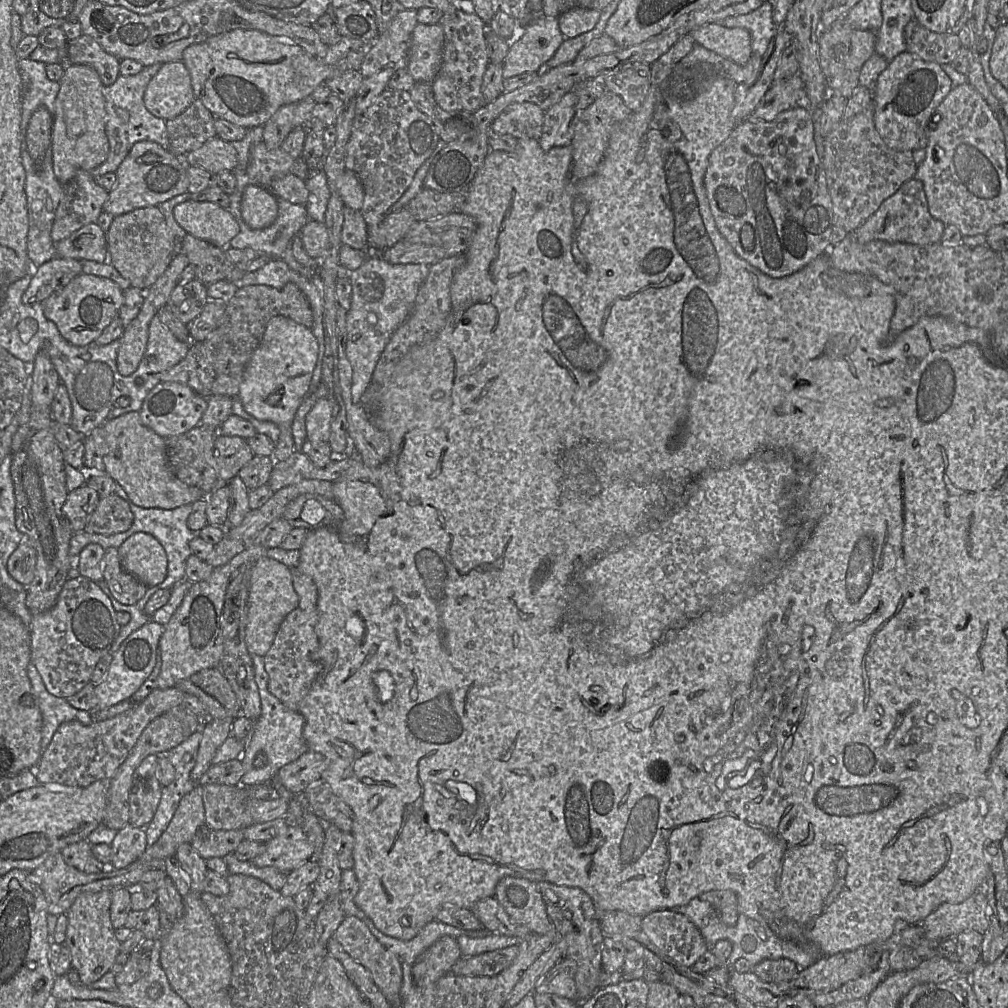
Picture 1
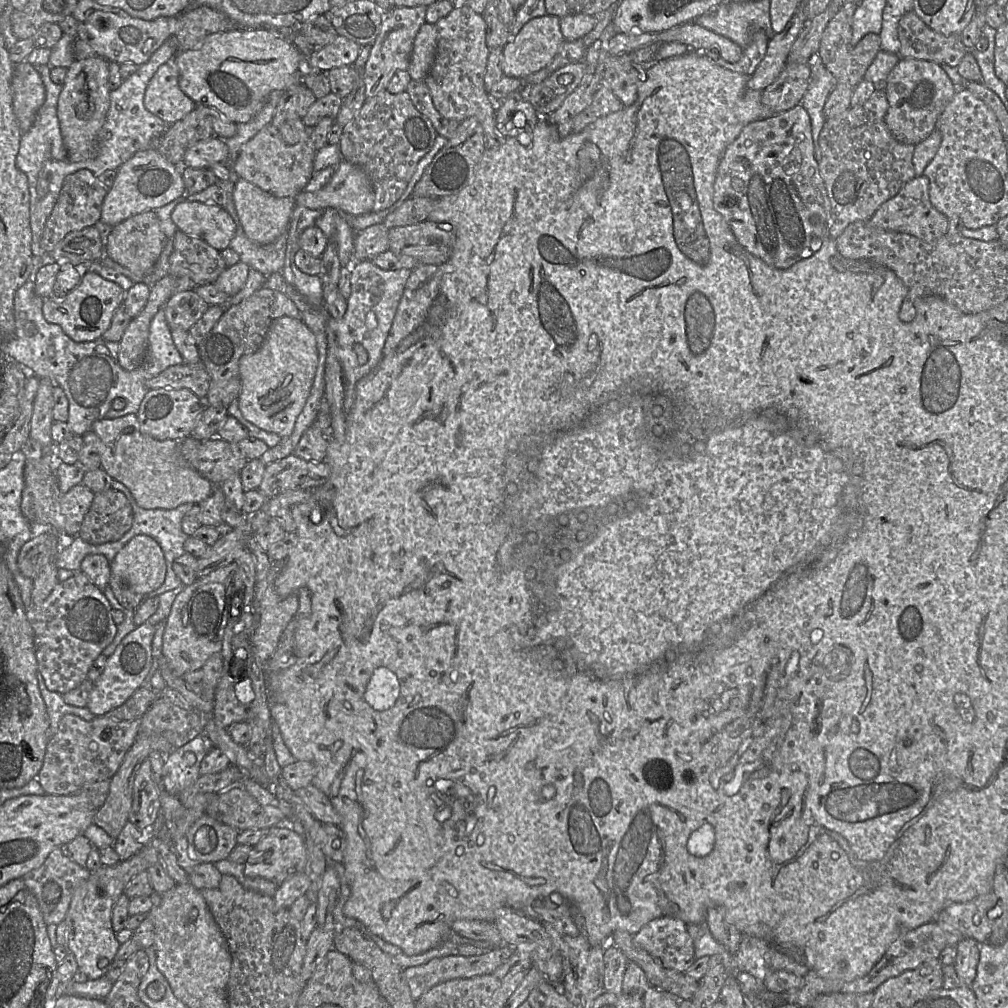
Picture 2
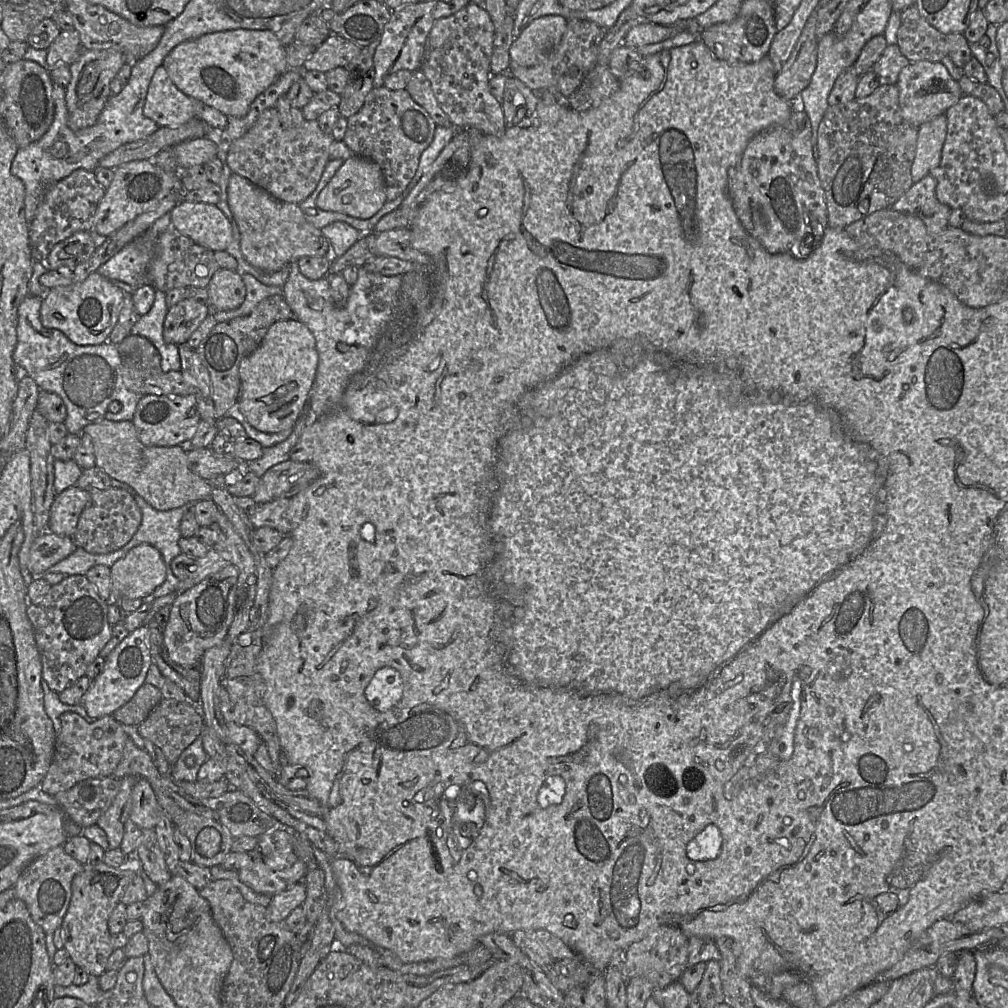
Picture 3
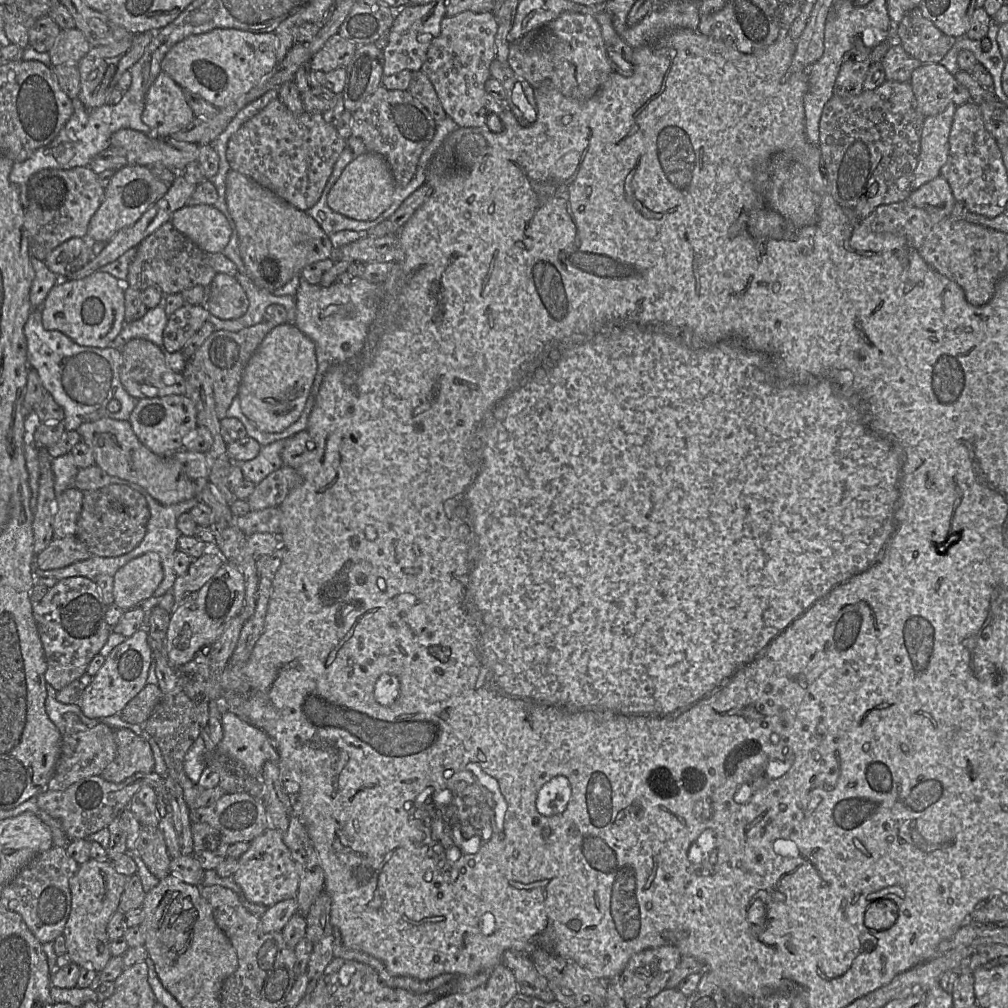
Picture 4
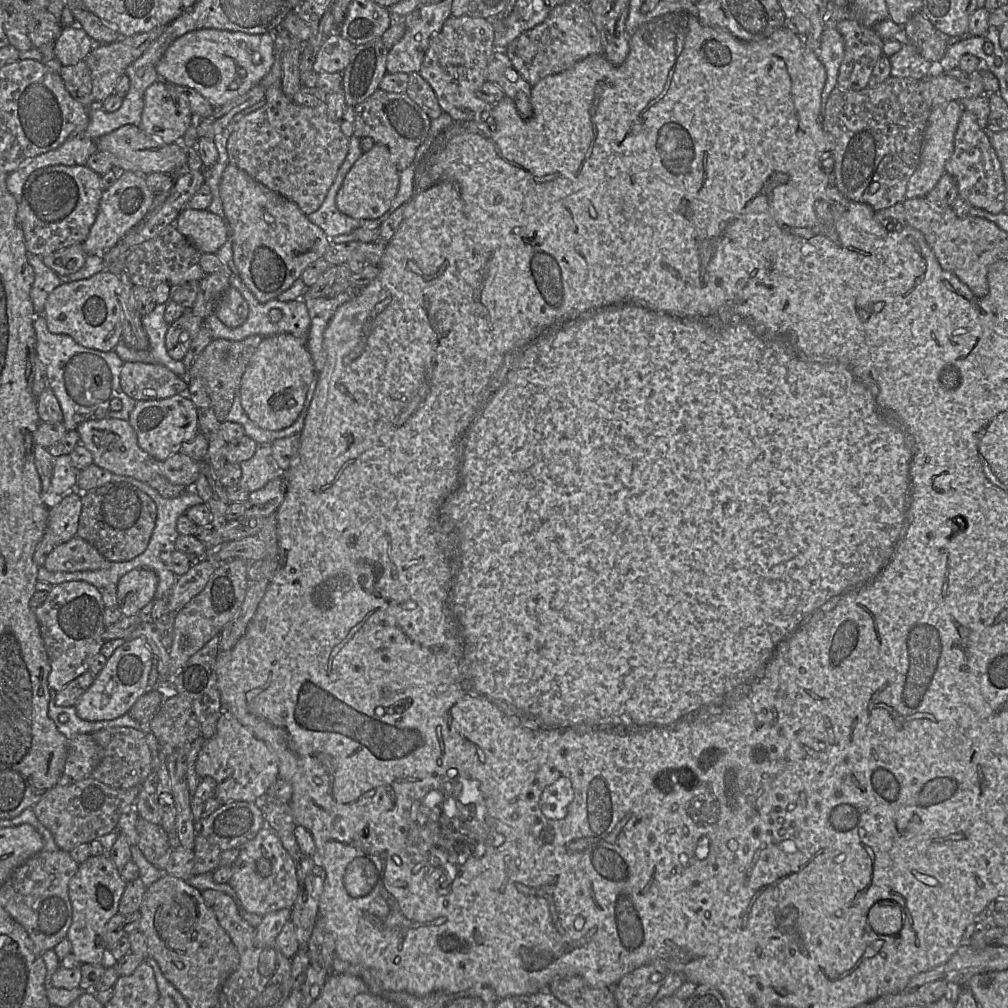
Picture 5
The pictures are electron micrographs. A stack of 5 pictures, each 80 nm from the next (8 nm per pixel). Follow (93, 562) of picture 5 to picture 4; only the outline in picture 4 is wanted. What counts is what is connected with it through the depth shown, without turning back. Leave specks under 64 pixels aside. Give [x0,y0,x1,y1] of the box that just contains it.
[35,536,91,570]

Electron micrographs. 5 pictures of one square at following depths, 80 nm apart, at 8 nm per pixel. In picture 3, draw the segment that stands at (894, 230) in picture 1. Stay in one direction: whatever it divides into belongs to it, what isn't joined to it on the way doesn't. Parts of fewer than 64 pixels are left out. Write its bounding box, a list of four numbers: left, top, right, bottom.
[890,176,952,233]

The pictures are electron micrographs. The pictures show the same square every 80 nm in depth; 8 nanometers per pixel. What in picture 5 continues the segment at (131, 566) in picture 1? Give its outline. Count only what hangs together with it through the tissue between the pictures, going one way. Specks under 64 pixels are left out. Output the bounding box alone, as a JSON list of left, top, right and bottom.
[117,568,158,616]

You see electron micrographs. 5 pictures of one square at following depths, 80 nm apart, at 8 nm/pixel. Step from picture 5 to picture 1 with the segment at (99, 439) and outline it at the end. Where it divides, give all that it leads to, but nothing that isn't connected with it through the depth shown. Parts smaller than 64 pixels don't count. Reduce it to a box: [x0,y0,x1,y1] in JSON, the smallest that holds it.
[102,411,206,509]

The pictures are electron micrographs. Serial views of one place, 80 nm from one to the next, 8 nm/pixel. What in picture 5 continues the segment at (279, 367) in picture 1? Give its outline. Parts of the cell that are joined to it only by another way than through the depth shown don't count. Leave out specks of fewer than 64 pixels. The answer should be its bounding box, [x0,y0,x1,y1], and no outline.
[239,333,315,430]

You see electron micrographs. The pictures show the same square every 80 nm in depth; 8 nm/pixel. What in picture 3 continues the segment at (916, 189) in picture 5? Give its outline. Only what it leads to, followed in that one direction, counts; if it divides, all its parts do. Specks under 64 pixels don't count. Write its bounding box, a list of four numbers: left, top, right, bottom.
[911,114,946,183]

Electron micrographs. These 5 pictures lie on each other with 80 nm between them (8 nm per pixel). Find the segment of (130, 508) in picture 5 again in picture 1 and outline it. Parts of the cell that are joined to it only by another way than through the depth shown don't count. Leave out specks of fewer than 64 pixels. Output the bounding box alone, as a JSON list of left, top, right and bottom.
[84,493,134,535]

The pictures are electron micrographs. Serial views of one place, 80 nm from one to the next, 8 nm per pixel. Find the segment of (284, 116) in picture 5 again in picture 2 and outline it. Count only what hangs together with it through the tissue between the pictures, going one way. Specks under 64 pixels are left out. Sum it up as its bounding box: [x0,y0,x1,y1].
[231,123,316,198]

